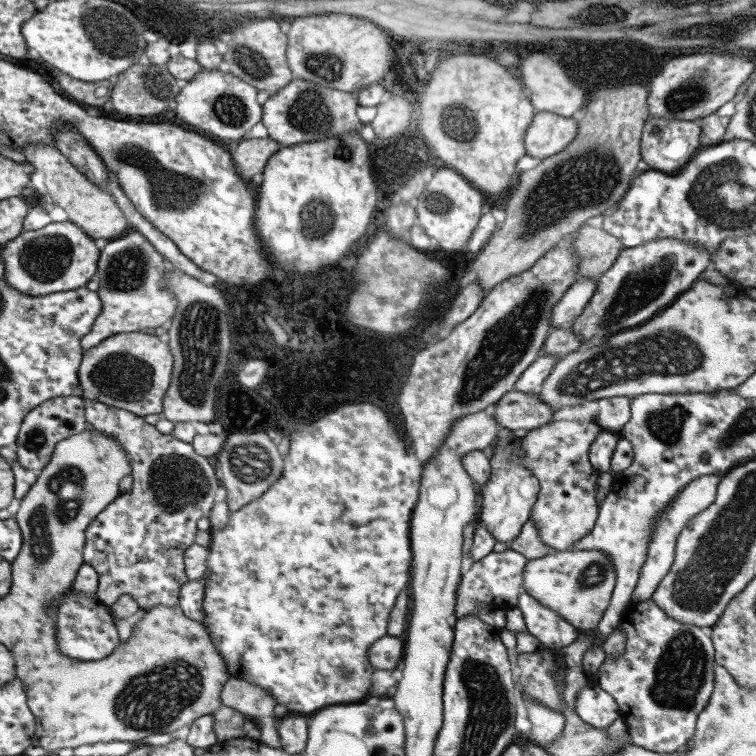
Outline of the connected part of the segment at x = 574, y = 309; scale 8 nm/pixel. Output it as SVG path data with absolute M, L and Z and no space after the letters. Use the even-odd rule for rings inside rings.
M577 277L576 281L566 288L566 291L552 306L550 328L561 328L575 320L575 317L581 314L583 307L595 292L595 287L595 278Z

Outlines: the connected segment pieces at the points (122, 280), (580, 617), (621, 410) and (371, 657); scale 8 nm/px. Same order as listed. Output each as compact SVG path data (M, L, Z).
M135 230L124 232L117 238L108 240L100 250L96 262L96 274L99 278L96 292L101 301L101 312L95 317L90 331L80 338L83 351L101 343L108 336L166 326L173 316L175 295L161 284L167 261L139 233Z
M567 550L527 559L522 579L522 592L530 594L549 610L553 609L577 630L593 630L610 602L615 573L609 557L599 551Z
M624 396L598 399L594 423L600 430L619 433L629 421L629 403L629 397Z
M383 635L366 650L366 657L374 670L393 670L402 660L403 637Z

